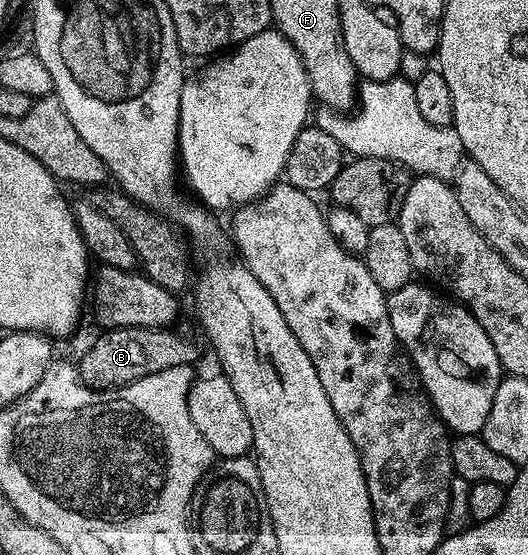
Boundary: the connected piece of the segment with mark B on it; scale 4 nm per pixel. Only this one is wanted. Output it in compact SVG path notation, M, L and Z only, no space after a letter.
M129 326L115 330L103 329L102 335L82 354L82 360L77 361L78 375L87 386L96 390L108 390L115 386L126 386L130 382L140 380L144 376L152 376L152 372L164 372L164 368L195 365L198 358L198 342L186 334L173 334L170 328L156 326Z

